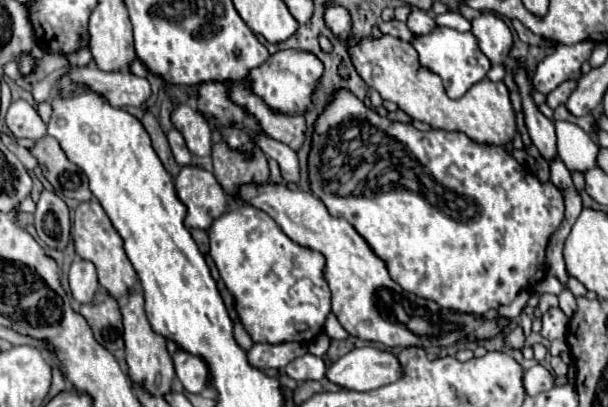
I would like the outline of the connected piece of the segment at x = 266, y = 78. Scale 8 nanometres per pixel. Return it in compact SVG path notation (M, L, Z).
M283 49L267 57L263 65L251 69L249 75L237 83L247 83L251 91L269 105L269 109L285 115L305 115L313 107L313 91L323 75L323 63L311 51Z

